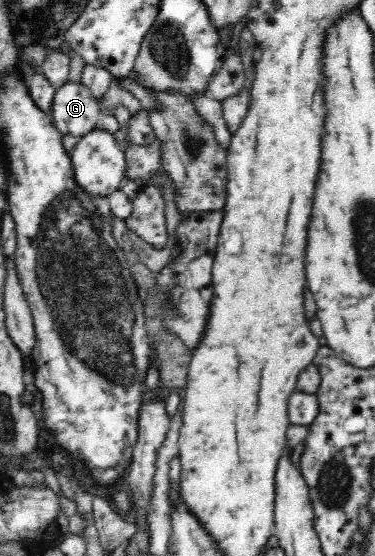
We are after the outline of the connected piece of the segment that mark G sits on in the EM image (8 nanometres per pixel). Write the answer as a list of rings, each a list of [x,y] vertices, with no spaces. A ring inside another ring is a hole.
[[[68,79],[60,88],[56,88],[50,115],[61,133],[84,136],[98,125],[103,114],[98,99],[81,82]]]

